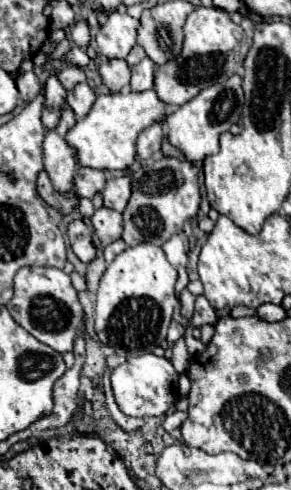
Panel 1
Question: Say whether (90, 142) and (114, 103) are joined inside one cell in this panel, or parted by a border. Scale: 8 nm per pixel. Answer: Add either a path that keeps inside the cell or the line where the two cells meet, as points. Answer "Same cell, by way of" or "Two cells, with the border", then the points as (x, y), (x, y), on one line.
Same cell, by way of (106, 124)

